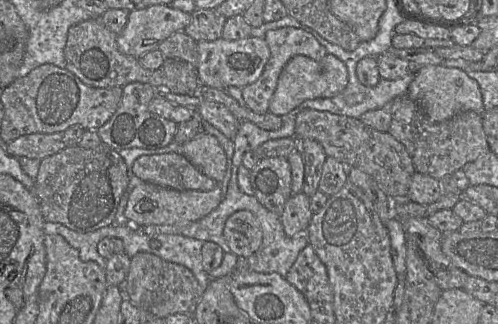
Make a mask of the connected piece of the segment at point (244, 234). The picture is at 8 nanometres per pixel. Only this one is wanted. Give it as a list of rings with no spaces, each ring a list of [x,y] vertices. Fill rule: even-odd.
[[[248,210],[236,211],[227,218],[223,236],[230,251],[240,259],[252,255],[262,243],[260,224]]]

